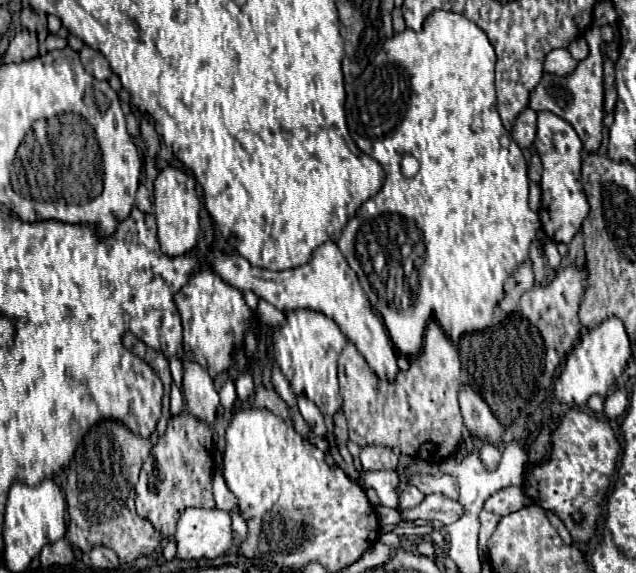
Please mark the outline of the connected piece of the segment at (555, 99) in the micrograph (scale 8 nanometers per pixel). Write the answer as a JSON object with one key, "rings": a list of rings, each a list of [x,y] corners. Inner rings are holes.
{"rings":[[[591,24],[587,30],[587,44],[589,44],[589,56],[577,64],[577,68],[567,76],[557,76],[545,72],[535,90],[529,96],[529,106],[535,112],[549,110],[561,118],[565,118],[575,132],[579,134],[585,152],[595,152],[601,144],[601,126],[603,126],[604,91],[603,91],[603,56],[601,52],[601,28],[597,24]]]}

